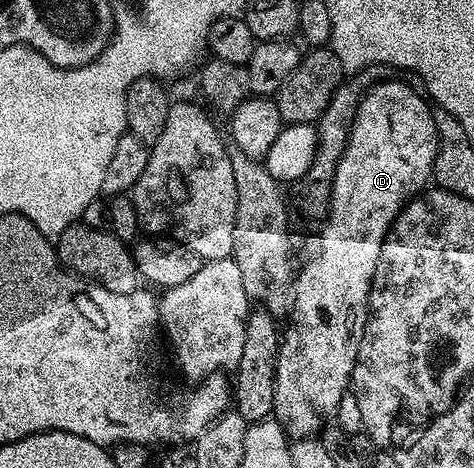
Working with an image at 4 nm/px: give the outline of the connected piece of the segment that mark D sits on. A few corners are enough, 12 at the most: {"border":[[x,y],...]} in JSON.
{"border":[[364,93],[293,277],[274,420],[314,438],[348,392],[383,241],[439,132]]}

